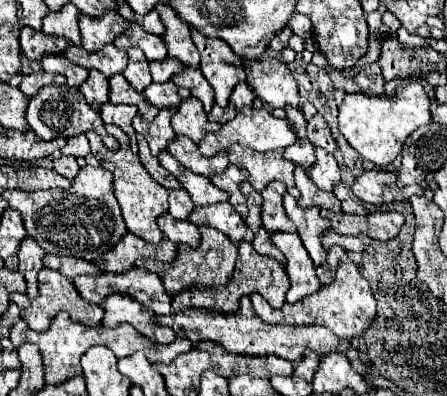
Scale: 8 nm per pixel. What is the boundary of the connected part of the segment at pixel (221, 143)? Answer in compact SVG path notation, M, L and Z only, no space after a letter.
M241 109L239 115L235 119L231 119L231 121L227 121L217 133L209 131L201 139L201 143L197 147L203 153L203 157L213 157L215 153L229 149L233 143L239 143L243 147L249 147L249 149L265 153L265 151L275 151L275 149L283 151L287 145L291 145L295 141L297 141L297 137L295 137L291 125L287 123L287 119L277 119L265 109Z

